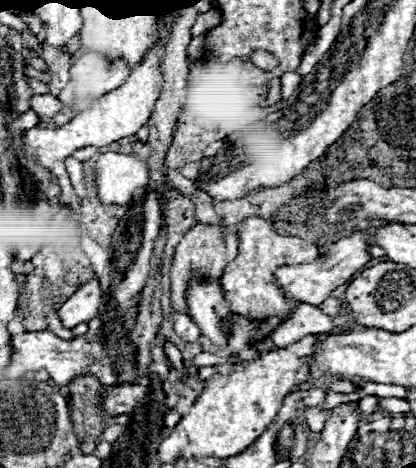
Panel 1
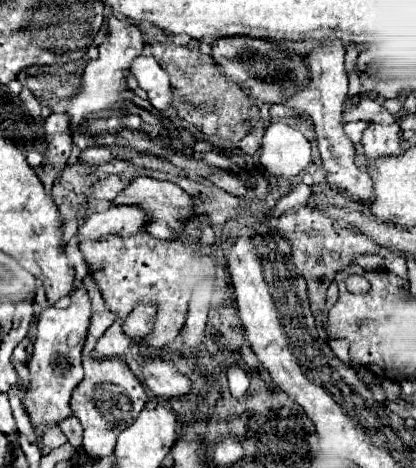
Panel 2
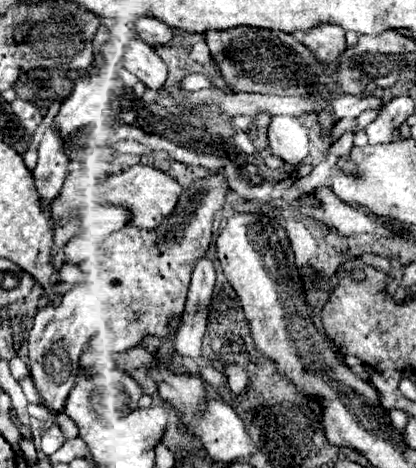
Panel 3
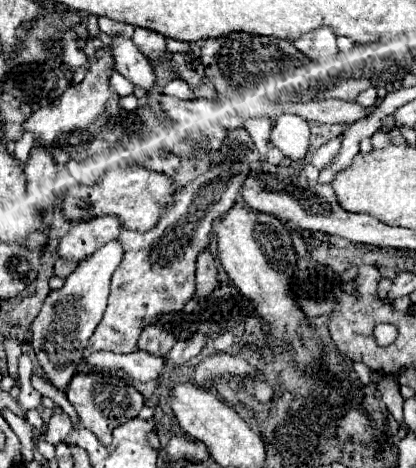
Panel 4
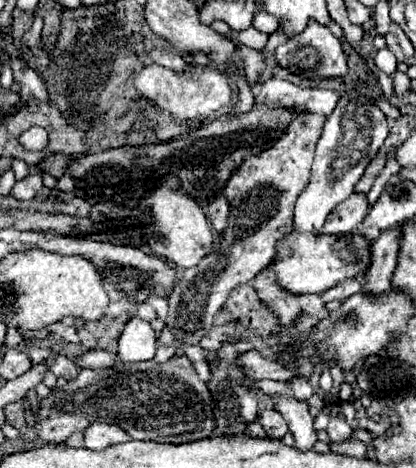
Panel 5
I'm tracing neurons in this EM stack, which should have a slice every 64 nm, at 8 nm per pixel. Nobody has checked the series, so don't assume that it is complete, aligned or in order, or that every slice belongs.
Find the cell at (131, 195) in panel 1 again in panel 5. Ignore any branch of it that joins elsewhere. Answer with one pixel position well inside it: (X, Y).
(136, 343)

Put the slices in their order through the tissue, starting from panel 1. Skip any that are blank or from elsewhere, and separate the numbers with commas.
1, 2, 3, 4, 5

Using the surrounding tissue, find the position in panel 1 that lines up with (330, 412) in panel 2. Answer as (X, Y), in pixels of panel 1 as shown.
(358, 79)

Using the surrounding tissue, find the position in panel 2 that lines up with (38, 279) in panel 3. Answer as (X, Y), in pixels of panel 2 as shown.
(38, 272)

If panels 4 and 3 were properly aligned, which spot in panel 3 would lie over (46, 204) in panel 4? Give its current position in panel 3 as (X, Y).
(41, 216)

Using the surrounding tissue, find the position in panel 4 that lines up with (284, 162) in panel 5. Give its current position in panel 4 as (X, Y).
(135, 299)

